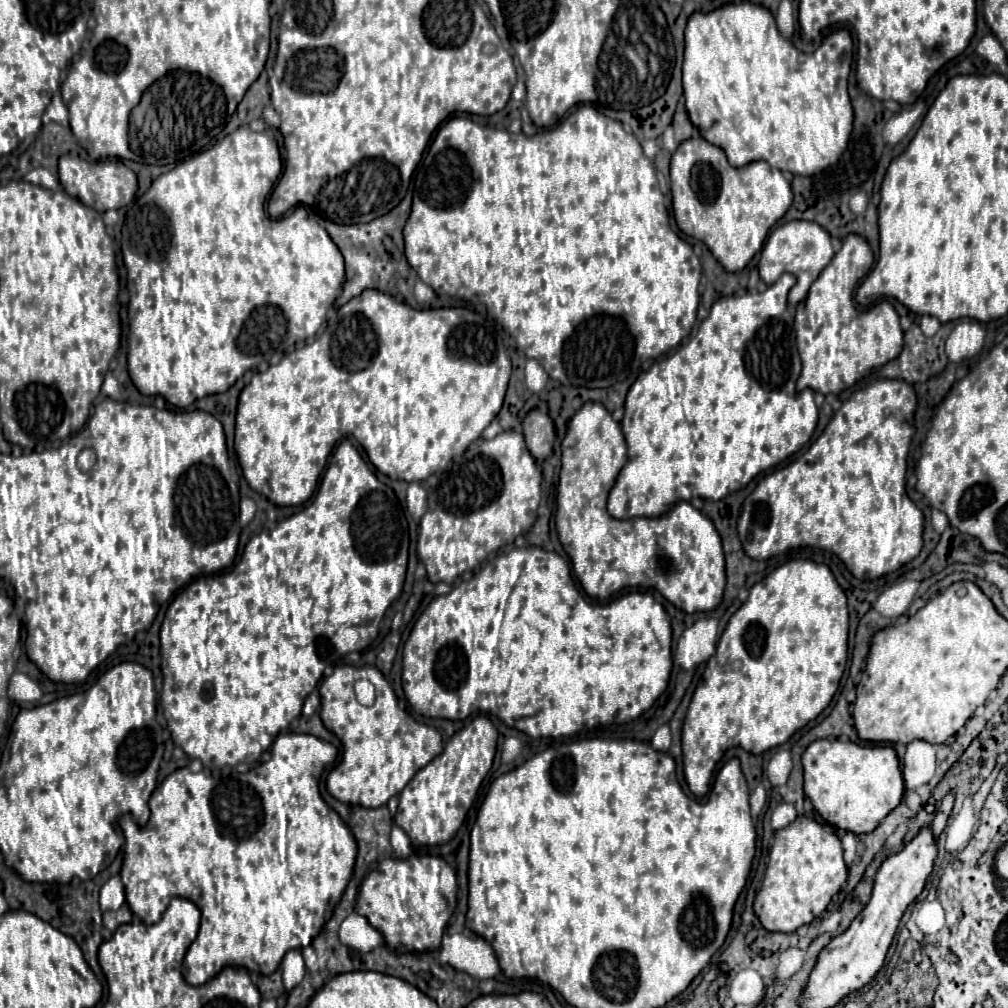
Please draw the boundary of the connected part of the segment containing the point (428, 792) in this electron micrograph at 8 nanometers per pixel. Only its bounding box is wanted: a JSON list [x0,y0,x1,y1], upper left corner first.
[394,715,498,847]

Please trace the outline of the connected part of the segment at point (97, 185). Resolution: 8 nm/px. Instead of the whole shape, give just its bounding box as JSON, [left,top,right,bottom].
[58,155,138,213]

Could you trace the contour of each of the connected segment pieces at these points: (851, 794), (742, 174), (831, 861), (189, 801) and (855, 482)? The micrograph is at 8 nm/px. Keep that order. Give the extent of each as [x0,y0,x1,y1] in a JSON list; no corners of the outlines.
[[802,739,904,835],[670,137,792,271],[754,815,848,933],[120,733,356,985],[738,379,924,579]]

